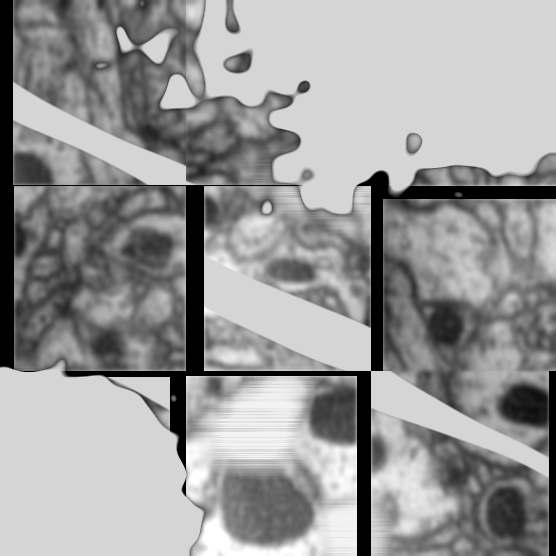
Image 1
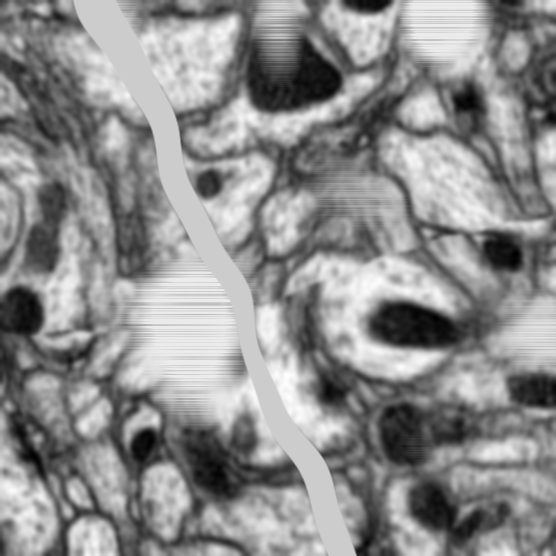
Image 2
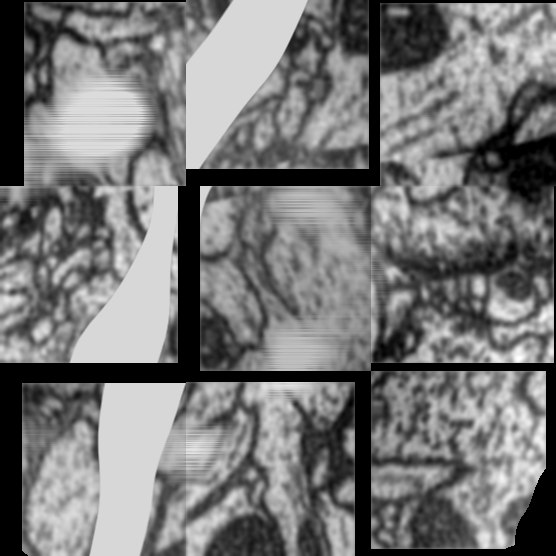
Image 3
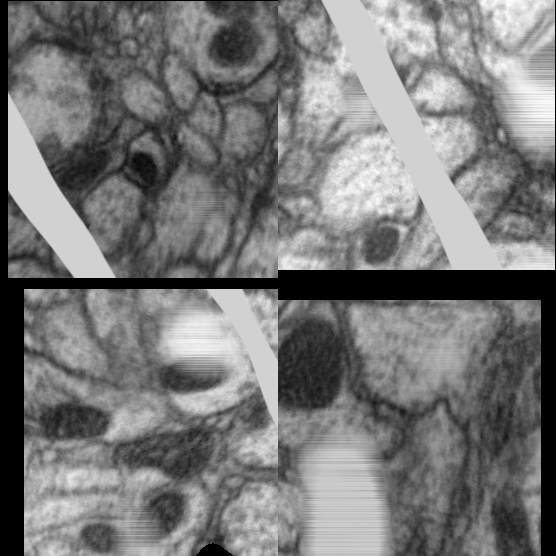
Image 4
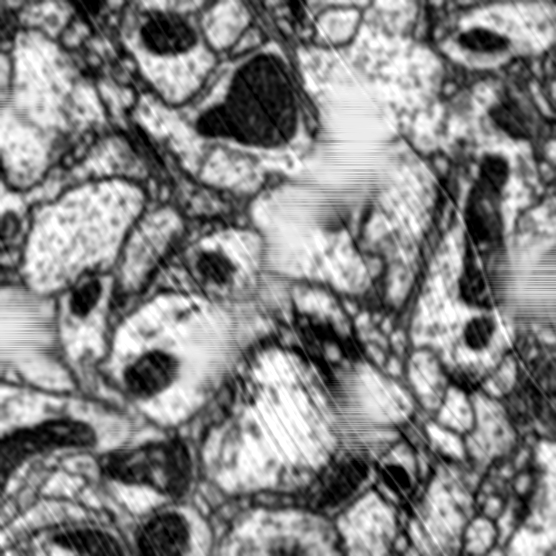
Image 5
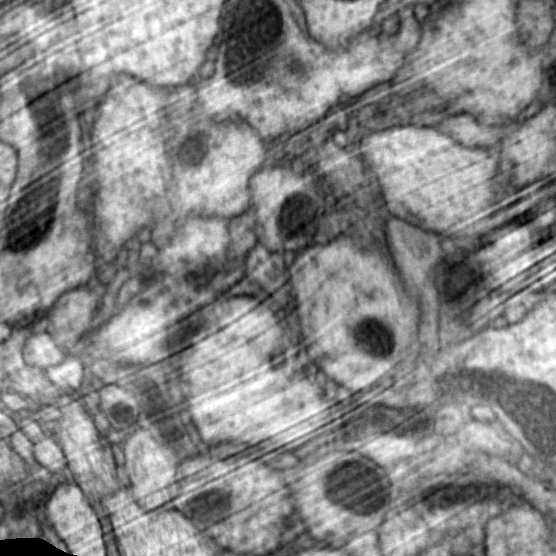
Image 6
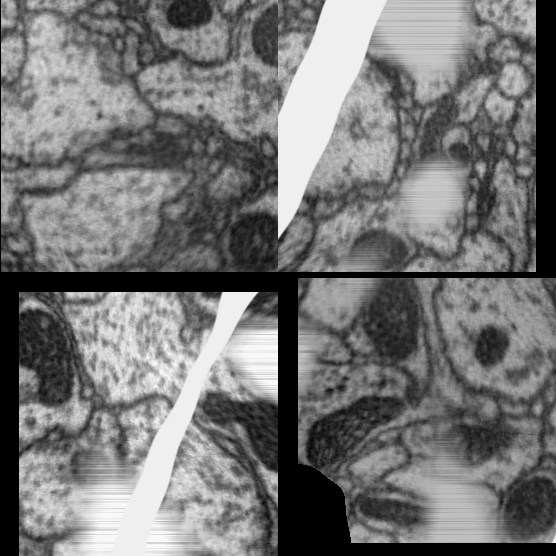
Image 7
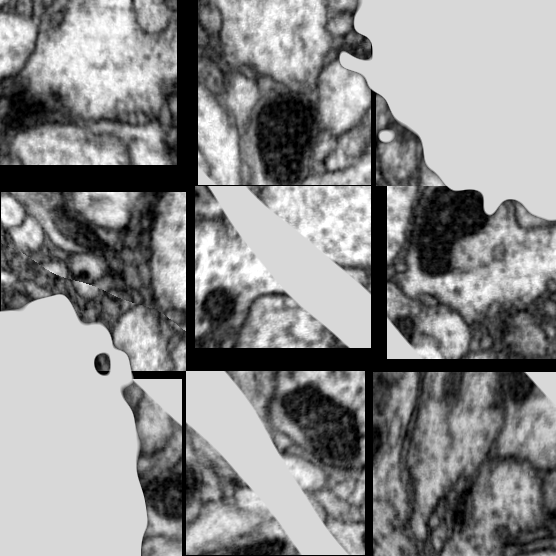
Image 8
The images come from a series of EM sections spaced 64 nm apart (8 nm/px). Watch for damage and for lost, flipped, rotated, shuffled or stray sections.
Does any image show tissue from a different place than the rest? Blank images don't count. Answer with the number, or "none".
3

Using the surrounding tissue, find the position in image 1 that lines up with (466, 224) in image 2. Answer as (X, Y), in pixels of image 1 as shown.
(459, 293)

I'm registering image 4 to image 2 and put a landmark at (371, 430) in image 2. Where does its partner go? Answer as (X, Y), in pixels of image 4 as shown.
(222, 447)

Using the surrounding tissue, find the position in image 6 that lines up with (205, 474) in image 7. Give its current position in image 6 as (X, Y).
(131, 144)

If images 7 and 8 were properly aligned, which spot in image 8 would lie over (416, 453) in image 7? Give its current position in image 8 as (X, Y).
(214, 497)

